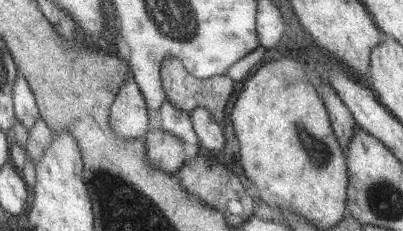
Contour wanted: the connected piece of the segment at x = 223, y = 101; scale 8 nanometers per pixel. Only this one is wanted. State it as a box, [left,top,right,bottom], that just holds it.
[163,58,235,124]

